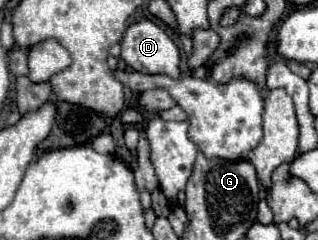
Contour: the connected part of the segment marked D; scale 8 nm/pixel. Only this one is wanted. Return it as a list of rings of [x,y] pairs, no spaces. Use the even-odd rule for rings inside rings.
[[[141,19],[133,23],[121,41],[123,61],[139,73],[159,73],[179,79],[179,49],[173,39],[153,21]]]

